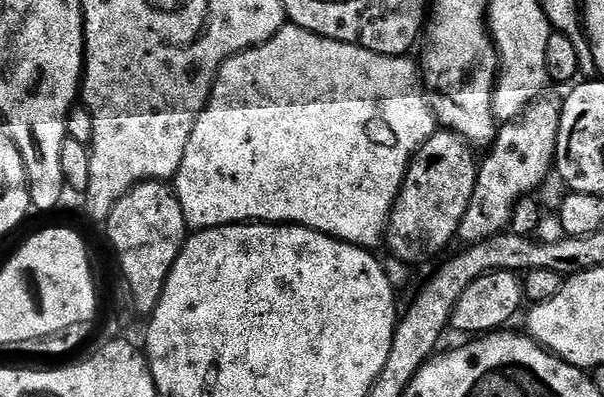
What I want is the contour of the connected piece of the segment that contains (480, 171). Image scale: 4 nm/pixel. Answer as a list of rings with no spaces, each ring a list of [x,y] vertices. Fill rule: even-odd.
[[[536,99],[521,117],[504,123],[496,131],[487,158],[478,165],[474,194],[459,225],[458,239],[466,245],[502,233],[510,225],[520,199],[532,195],[552,173],[562,107],[557,100],[545,99]]]

